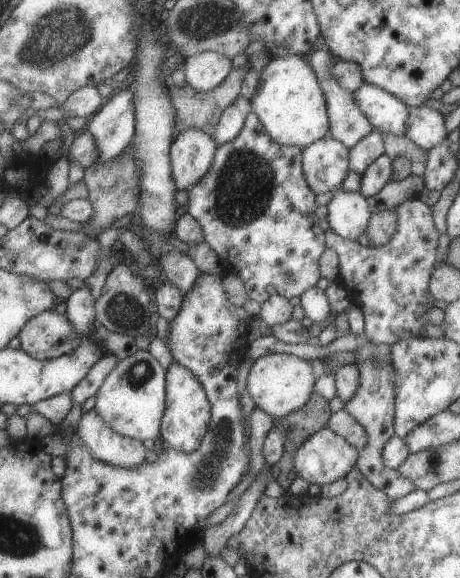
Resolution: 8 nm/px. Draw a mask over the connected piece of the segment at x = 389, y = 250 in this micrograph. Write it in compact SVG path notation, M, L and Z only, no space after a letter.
M413 196L403 200L393 208L396 218L395 232L387 244L380 247L365 247L354 240L343 238L334 231L324 234L326 246L336 252L338 258L339 284L347 290L351 302L358 306L364 320L364 338L372 343L393 343L415 337L428 336L429 323L425 321L425 312L433 306L434 298L428 289L428 280L436 261L437 233L431 219L430 206Z

